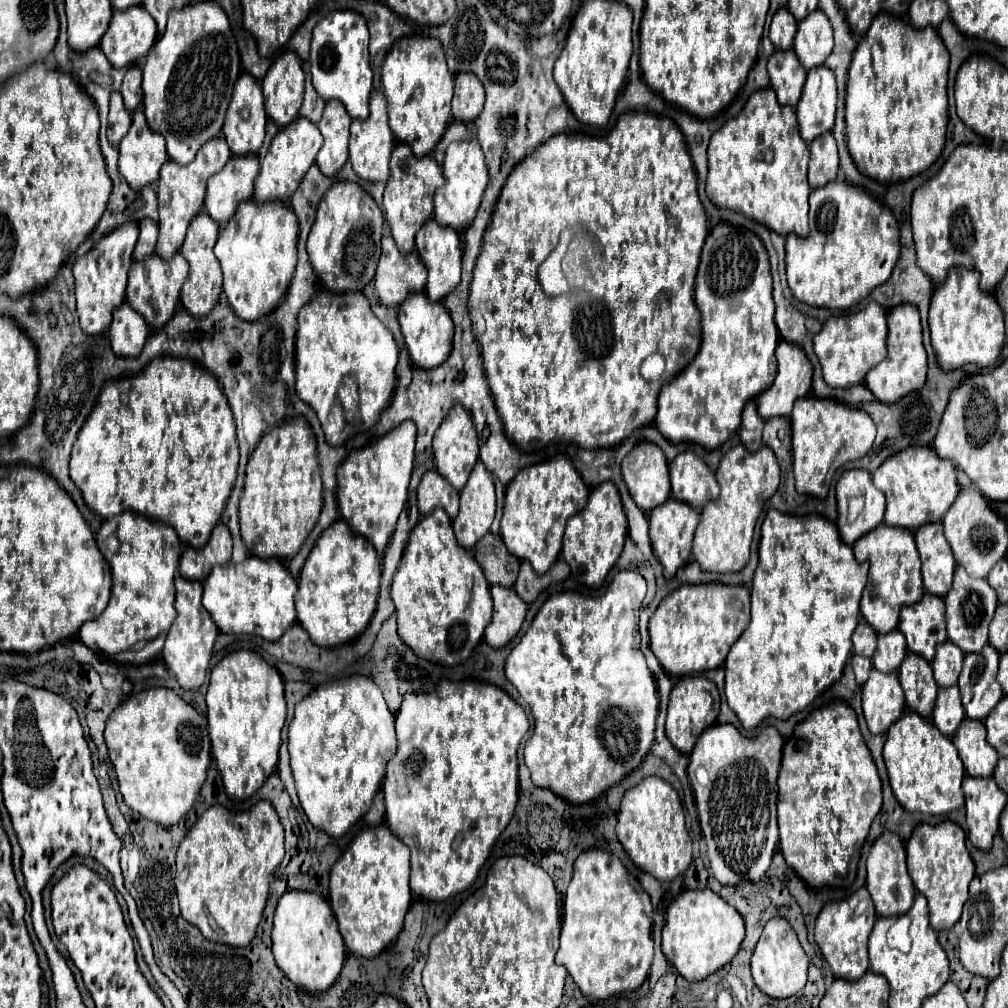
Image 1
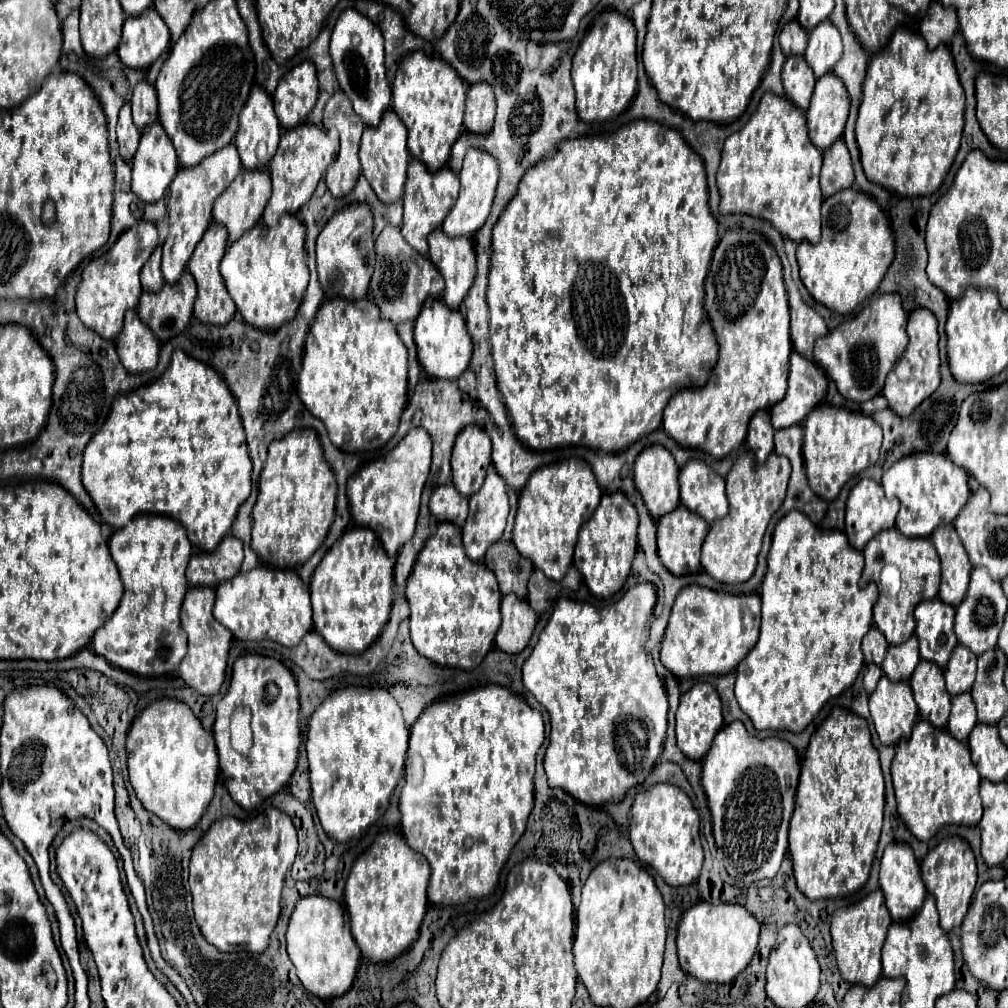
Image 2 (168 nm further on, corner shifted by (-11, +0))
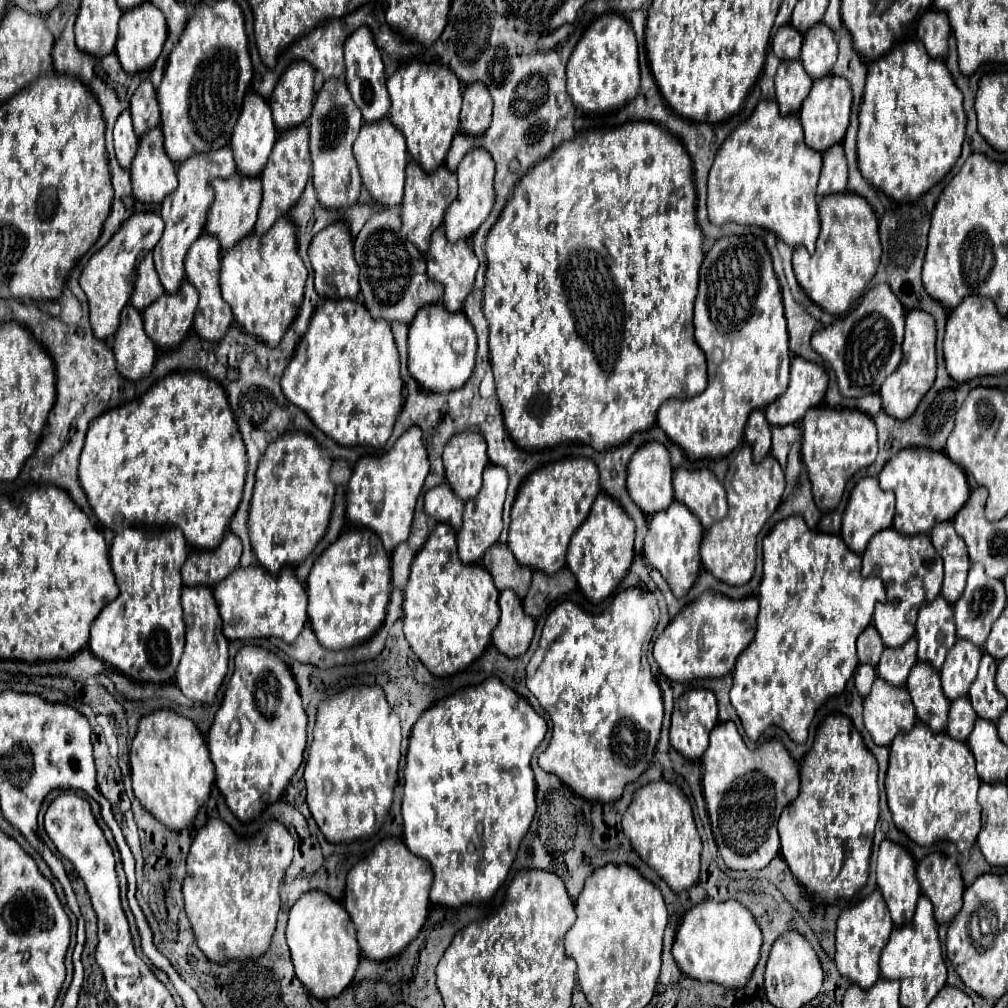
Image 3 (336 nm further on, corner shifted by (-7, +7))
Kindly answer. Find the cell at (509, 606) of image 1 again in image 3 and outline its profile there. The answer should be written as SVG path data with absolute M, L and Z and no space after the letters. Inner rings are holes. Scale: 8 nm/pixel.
M512 591L500 593L502 617L492 633L492 643L506 657L520 657L534 637L534 619L524 613L522 601Z

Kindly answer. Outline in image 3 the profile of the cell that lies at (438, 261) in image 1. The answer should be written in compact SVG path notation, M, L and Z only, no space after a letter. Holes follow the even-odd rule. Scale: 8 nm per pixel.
M438 227L432 233L430 249L426 253L426 261L428 261L428 277L442 283L442 287L444 287L444 297L442 297L444 307L452 313L460 311L464 299L468 297L468 293L474 287L474 277L476 277L476 271L478 271L478 259L474 255L472 247L468 245L468 241L458 239L456 243L450 243L444 235L444 227Z

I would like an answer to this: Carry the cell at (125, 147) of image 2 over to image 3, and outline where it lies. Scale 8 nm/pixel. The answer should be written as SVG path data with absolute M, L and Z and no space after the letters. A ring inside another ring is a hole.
M124 111L114 125L114 147L116 147L116 159L120 167L128 171L138 149L138 137L132 129L130 111Z

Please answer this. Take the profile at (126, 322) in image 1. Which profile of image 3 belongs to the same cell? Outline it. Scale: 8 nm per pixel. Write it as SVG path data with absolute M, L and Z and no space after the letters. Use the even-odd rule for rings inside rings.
M130 303L122 309L120 327L114 335L114 357L116 369L126 379L148 377L156 361L156 345L144 335L140 311Z

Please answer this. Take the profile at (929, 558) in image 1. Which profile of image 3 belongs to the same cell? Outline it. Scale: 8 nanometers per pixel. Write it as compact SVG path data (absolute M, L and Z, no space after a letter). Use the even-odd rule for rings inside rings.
M950 521L938 523L932 533L932 545L938 551L938 555L944 559L944 585L942 585L942 597L948 599L948 603L956 603L956 599L964 591L966 575L970 569L970 559L966 551L966 543L956 535Z

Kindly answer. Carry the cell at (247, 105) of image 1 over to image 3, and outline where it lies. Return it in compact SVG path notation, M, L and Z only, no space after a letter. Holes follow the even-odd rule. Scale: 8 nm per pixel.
M250 91L244 97L244 107L240 111L240 119L236 121L236 127L234 127L232 139L230 139L230 147L234 151L234 161L236 161L238 173L248 175L248 177L260 177L260 171L264 169L264 165L270 157L270 151L276 143L276 137L278 137L278 131L274 127L268 101L262 99L260 95L256 95L254 91Z

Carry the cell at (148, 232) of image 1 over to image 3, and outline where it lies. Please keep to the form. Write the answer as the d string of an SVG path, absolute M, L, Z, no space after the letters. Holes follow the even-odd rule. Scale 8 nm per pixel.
M152 253L146 255L146 259L140 263L138 269L138 281L134 287L134 295L132 295L132 305L138 311L144 311L150 303L154 303L160 295L164 295L164 287L156 275L154 263L152 263Z

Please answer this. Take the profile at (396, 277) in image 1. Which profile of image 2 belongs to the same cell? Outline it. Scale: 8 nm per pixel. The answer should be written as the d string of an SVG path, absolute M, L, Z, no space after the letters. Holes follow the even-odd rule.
M386 226L382 230L382 234L376 240L376 254L378 256L370 282L370 292L384 318L390 318L394 324L414 320L416 314L420 312L422 302L428 296L438 298L442 294L444 278L440 278L440 272L436 270L436 266L432 266L432 262L426 256L416 254L416 250L412 250L404 242L400 228Z

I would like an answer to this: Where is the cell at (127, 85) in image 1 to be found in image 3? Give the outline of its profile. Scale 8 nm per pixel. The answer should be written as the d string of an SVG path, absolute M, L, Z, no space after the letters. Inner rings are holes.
M148 79L140 83L136 93L132 95L130 113L134 121L134 133L138 137L142 137L146 131L160 125L160 105L156 99L156 89Z

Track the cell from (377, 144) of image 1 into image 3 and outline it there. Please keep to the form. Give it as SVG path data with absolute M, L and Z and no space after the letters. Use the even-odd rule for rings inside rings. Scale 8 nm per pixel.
M388 119L364 123L354 143L354 157L358 161L362 185L368 189L372 199L384 207L400 207L404 197L404 179L408 165L408 149L404 143L404 135L400 135L400 131L396 131L396 127L392 127Z

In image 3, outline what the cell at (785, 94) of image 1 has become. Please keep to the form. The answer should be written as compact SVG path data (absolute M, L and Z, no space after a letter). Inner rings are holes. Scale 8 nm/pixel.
M782 61L776 73L776 101L780 107L780 115L796 115L810 87L812 79L804 71L800 61Z

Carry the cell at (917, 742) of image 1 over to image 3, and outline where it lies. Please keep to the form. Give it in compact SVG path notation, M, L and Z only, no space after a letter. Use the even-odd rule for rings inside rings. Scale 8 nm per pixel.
M916 723L910 733L896 735L896 739L892 741L890 761L886 771L888 807L892 813L894 825L920 847L928 847L936 841L946 839L954 843L964 855L972 851L982 827L980 805L976 801L978 787L980 787L980 777L976 773L974 755L966 743L960 743L946 733L934 733L930 727L924 727L924 723Z

